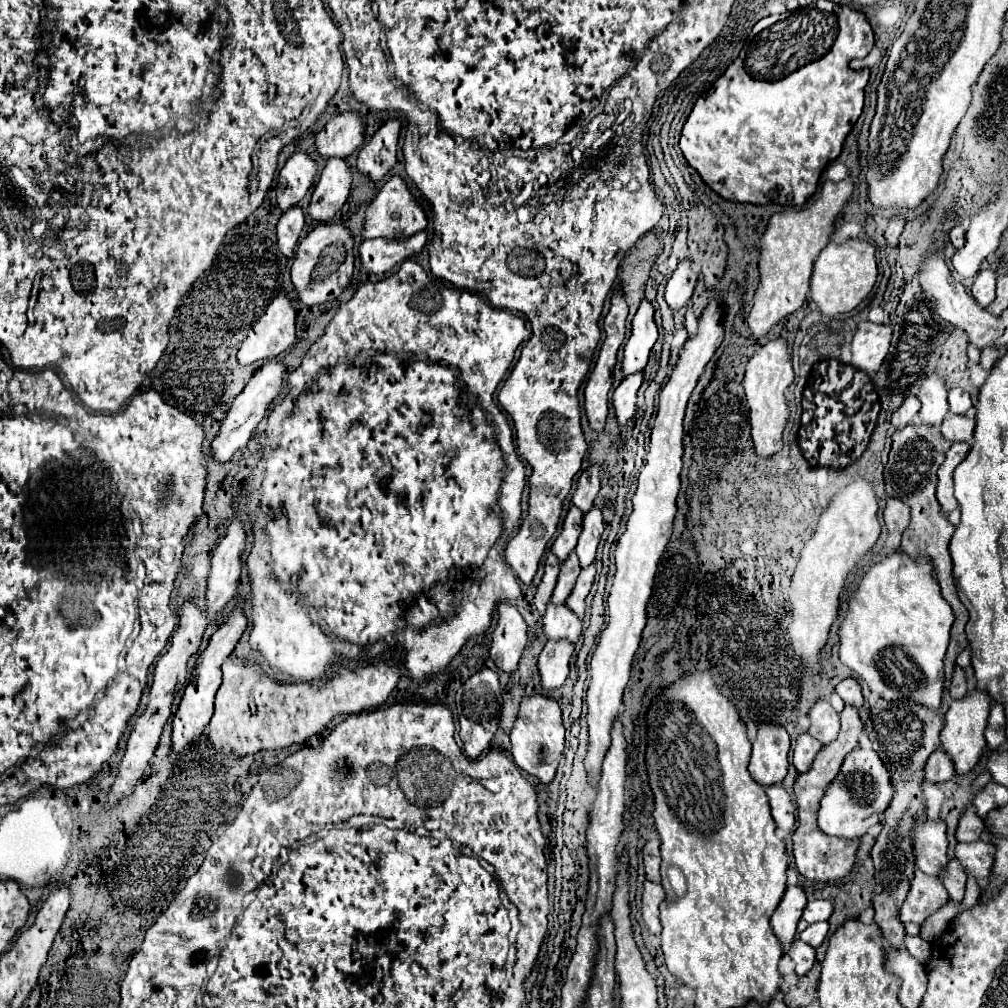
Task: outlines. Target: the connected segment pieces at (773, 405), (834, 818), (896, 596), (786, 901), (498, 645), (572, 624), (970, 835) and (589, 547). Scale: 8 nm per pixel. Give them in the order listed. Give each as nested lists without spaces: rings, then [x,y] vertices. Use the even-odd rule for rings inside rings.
[[[770,340],[768,344],[760,346],[746,366],[744,390],[746,390],[746,400],[750,408],[754,450],[758,458],[770,458],[784,448],[782,434],[790,416],[784,392],[792,384],[792,380],[794,380],[794,372],[792,372],[788,344],[784,340]]]
[[[854,748],[846,758],[836,776],[836,780],[828,786],[820,810],[818,810],[818,826],[822,832],[838,838],[860,838],[874,822],[880,820],[880,814],[888,808],[894,788],[888,784],[890,776],[884,768],[880,756],[874,750]]]
[[[904,552],[890,554],[864,574],[856,594],[850,596],[848,614],[840,626],[840,660],[860,674],[868,688],[884,700],[902,700],[906,694],[906,698],[916,704],[938,712],[944,694],[944,654],[948,648],[952,622],[952,608],[942,598],[940,586],[932,578],[930,560],[912,560]]]
[[[794,884],[794,886],[786,888],[778,908],[774,910],[774,914],[770,918],[774,934],[778,936],[780,942],[792,942],[794,940],[796,926],[798,926],[798,920],[802,918],[806,904],[808,904],[808,898],[806,898],[806,892],[802,886]]]
[[[502,602],[498,606],[498,624],[492,632],[490,658],[504,672],[514,672],[526,646],[526,622],[516,606]]]
[[[548,604],[542,622],[546,636],[554,640],[566,638],[576,644],[582,634],[582,620],[578,620],[578,616],[574,616],[566,604]]]
[[[968,810],[960,818],[960,824],[958,824],[958,830],[956,830],[956,838],[958,838],[958,842],[974,842],[974,840],[982,838],[984,830],[986,830],[984,820],[974,810]]]
[[[594,506],[586,516],[584,516],[584,524],[582,524],[582,534],[578,538],[578,546],[576,546],[576,554],[580,558],[580,566],[586,568],[594,562],[596,558],[596,550],[600,544],[604,532],[604,518],[602,518],[602,510],[598,506]]]

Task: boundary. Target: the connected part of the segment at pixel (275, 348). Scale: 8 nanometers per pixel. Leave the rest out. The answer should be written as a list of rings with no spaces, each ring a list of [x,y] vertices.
[[[286,292],[278,294],[266,314],[250,328],[238,350],[238,362],[248,366],[278,358],[296,340],[296,310]]]

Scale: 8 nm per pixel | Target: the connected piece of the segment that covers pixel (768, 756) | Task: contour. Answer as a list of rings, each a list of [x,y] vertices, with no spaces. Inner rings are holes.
[[[760,724],[756,742],[752,744],[750,776],[762,786],[782,784],[788,772],[788,750],[790,740],[784,728]]]

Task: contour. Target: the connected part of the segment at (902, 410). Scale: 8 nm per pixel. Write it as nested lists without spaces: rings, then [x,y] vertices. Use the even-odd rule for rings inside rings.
[[[916,396],[906,398],[904,404],[894,412],[894,416],[892,416],[892,420],[890,420],[892,426],[894,426],[896,430],[906,428],[906,426],[914,420],[914,416],[918,414],[918,408],[920,408],[920,400],[918,400]]]

